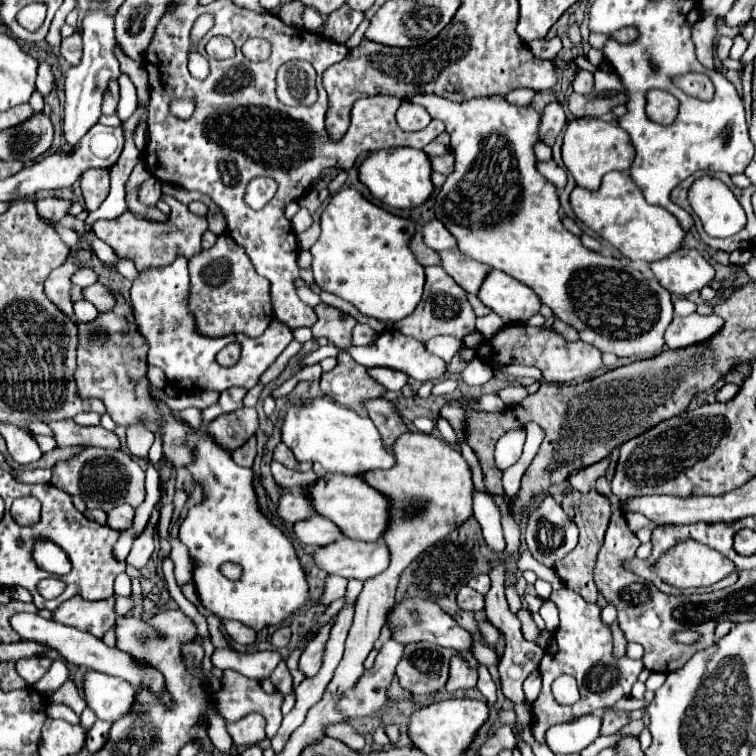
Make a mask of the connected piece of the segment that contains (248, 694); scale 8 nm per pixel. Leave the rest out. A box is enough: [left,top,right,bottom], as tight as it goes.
[215,670,283,738]

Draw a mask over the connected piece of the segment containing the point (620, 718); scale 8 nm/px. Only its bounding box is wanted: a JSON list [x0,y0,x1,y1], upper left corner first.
[601,712,629,734]

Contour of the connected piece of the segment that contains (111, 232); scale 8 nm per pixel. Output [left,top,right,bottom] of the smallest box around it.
[91,204,207,270]

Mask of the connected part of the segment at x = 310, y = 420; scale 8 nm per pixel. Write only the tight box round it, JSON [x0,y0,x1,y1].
[281,398,395,476]

